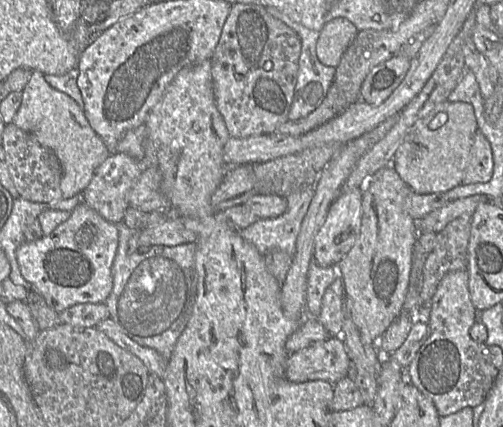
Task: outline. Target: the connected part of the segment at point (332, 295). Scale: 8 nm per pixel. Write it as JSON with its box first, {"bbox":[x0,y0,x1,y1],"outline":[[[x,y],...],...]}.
{"bbox":[317,278,345,337],"outline":[[[336,278],[325,291],[317,320],[325,327],[330,337],[341,334],[345,321],[344,286],[341,278]]]}

